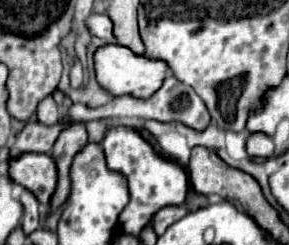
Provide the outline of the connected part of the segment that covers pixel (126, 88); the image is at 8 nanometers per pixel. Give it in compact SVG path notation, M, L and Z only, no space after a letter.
M105 44L97 48L93 60L95 60L95 72L97 72L99 86L105 88L111 96L127 94L133 98L149 98L159 90L159 86L165 80L165 72L169 70L169 66L163 60L137 56L135 52L129 52L129 48L121 48L121 44Z

